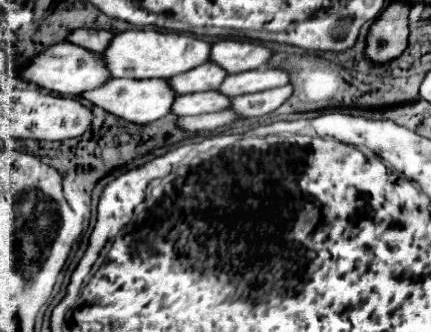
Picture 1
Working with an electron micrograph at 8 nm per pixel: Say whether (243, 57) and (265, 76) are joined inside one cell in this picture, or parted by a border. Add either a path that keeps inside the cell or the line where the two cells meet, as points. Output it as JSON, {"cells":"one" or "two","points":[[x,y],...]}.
{"cells":"two","points":[[227,74],[240,74],[244,71],[253,71],[259,69],[260,67],[267,66]]}

